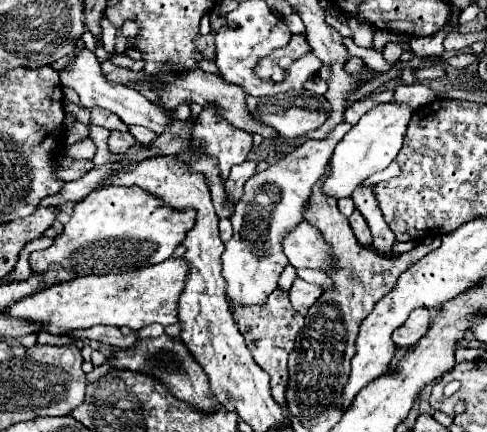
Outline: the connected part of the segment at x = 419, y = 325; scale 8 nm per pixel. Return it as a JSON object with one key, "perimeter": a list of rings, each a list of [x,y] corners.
{"perimeter":[[[415,308],[403,326],[399,326],[393,332],[393,342],[397,346],[413,346],[419,338],[425,336],[425,330],[429,330],[429,310],[427,308]]]}

